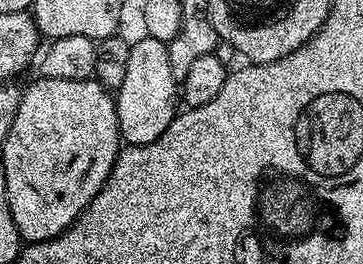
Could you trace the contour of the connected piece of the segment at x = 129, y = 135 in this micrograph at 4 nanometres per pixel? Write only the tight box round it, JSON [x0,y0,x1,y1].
[115,35,179,145]

